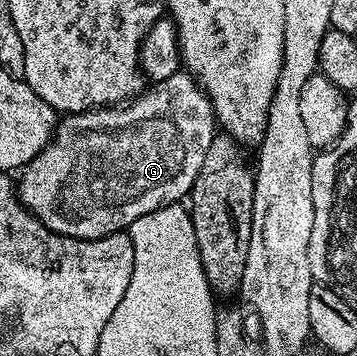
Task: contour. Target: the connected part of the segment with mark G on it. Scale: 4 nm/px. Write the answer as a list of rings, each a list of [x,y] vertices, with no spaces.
[[[178,70],[175,75],[168,77],[163,83],[155,83],[149,89],[134,96],[125,105],[111,105],[109,107],[92,107],[89,111],[76,111],[57,120],[50,143],[35,159],[28,161],[21,168],[19,179],[16,179],[18,199],[22,206],[35,215],[36,218],[57,235],[67,235],[73,239],[102,239],[106,235],[116,235],[125,232],[144,213],[152,213],[167,203],[178,203],[189,196],[192,185],[196,181],[196,173],[200,173],[200,165],[204,165],[204,157],[208,154],[208,145],[212,145],[216,134],[216,120],[210,99],[185,70]]]

